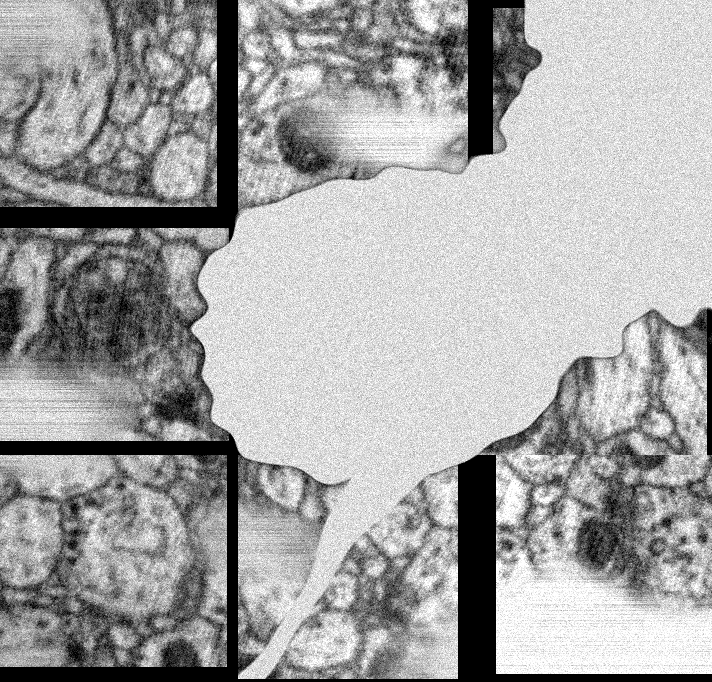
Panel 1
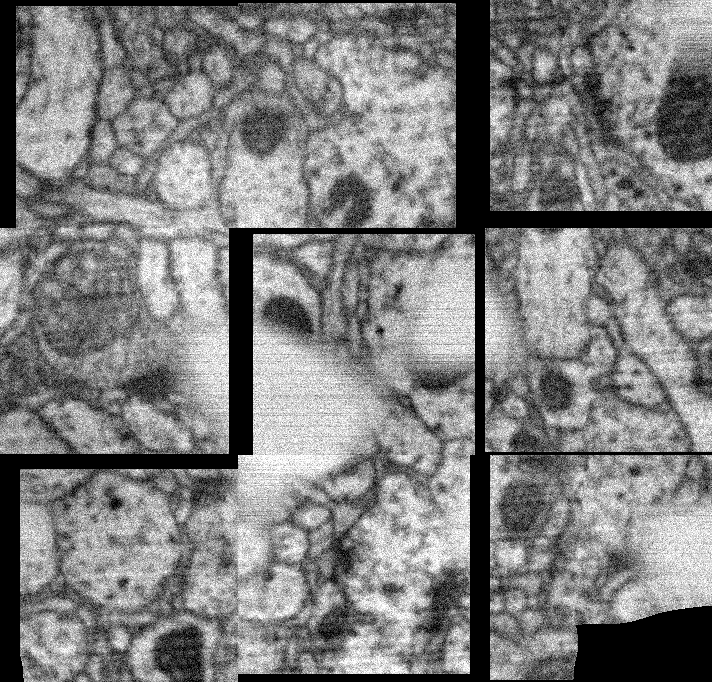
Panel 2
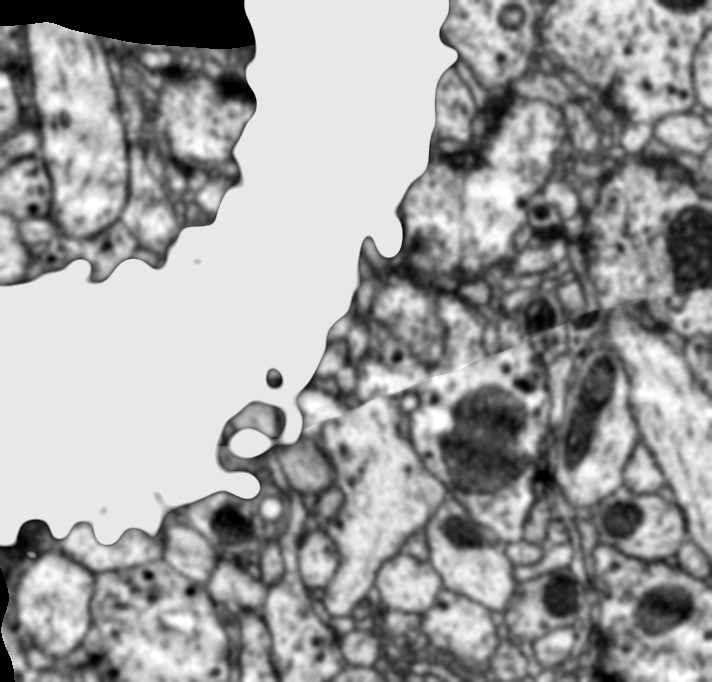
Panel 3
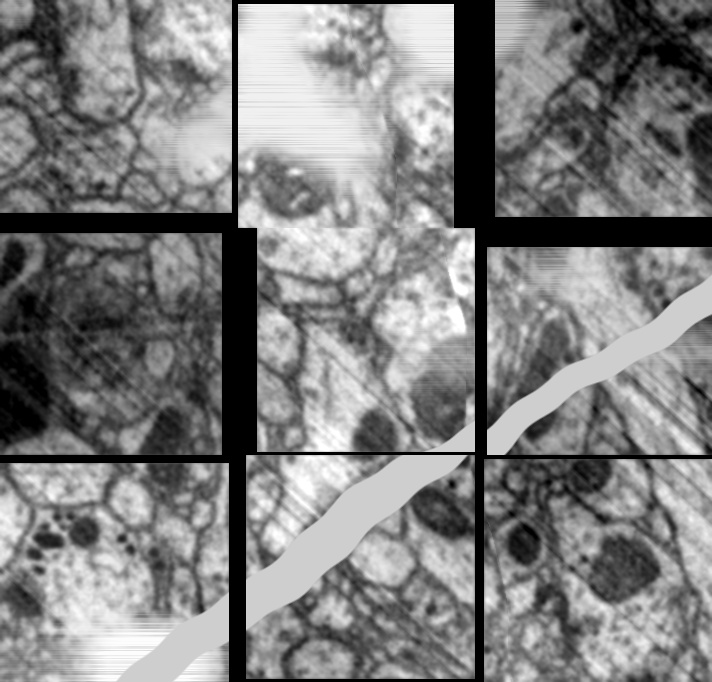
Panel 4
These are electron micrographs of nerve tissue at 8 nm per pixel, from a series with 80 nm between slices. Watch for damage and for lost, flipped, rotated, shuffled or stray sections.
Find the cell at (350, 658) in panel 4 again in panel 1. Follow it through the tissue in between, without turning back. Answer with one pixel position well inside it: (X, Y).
(331, 639)

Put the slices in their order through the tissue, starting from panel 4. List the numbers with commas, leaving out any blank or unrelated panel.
4, 3, 1, 2

